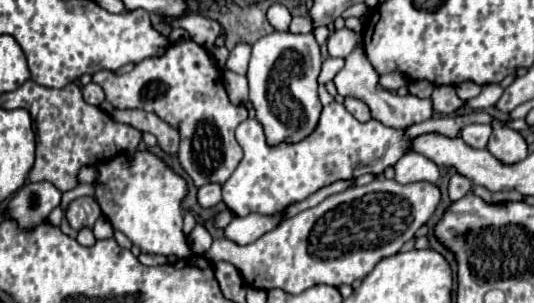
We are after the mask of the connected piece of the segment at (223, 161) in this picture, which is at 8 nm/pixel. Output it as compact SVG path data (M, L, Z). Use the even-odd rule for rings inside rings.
M194 40L170 44L162 56L142 60L128 74L98 70L92 80L102 86L106 100L114 108L156 112L164 122L180 130L178 158L198 188L208 182L224 184L240 164L242 148L234 138L234 130L248 118L248 110L230 102L222 70L212 62L208 50Z

